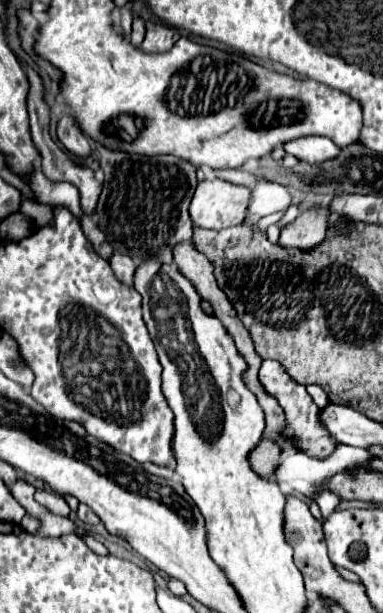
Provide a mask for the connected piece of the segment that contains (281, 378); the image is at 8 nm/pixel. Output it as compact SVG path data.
M263 361L261 371L259 371L259 381L283 407L285 417L287 417L287 433L291 433L291 437L295 437L295 445L299 445L299 449L303 449L309 457L325 459L333 449L333 439L327 433L327 429L323 429L319 425L319 419L317 419L319 407L313 403L307 389L303 385L299 385L297 381L293 381L287 375L287 371L283 369L283 365L279 365L279 361Z

